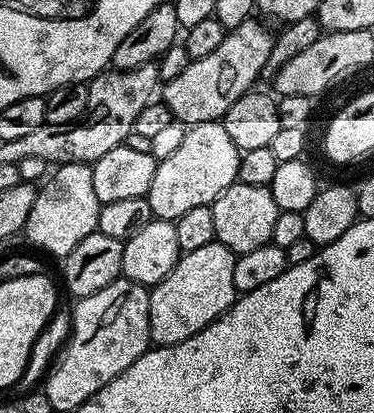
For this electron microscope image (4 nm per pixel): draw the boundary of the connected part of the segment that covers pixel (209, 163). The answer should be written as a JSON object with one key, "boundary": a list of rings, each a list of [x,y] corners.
{"boundary":[[[222,120],[206,121],[190,126],[181,139],[181,147],[169,155],[169,159],[158,162],[153,175],[153,183],[149,187],[146,199],[151,208],[152,214],[160,221],[176,221],[185,211],[190,211],[193,207],[210,205],[225,191],[229,186],[234,185],[239,175],[240,149],[229,139],[229,131],[225,131]]]}

